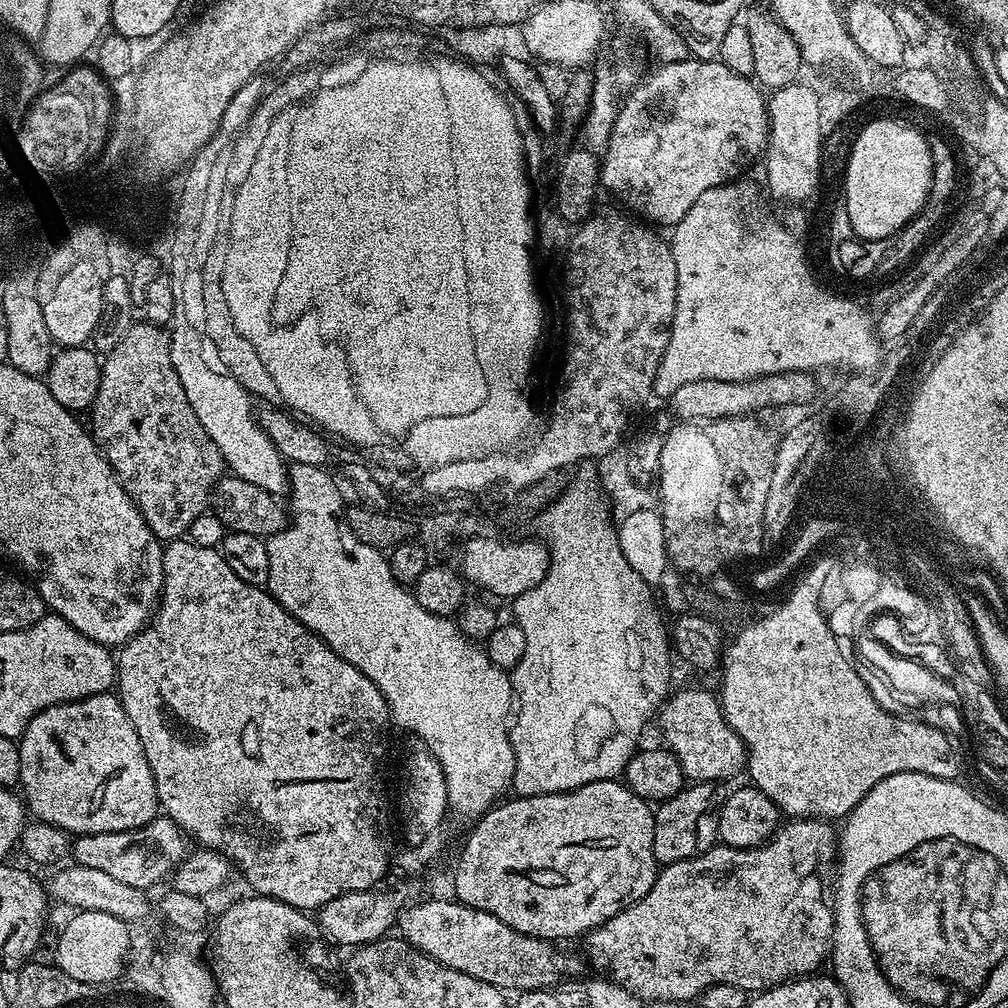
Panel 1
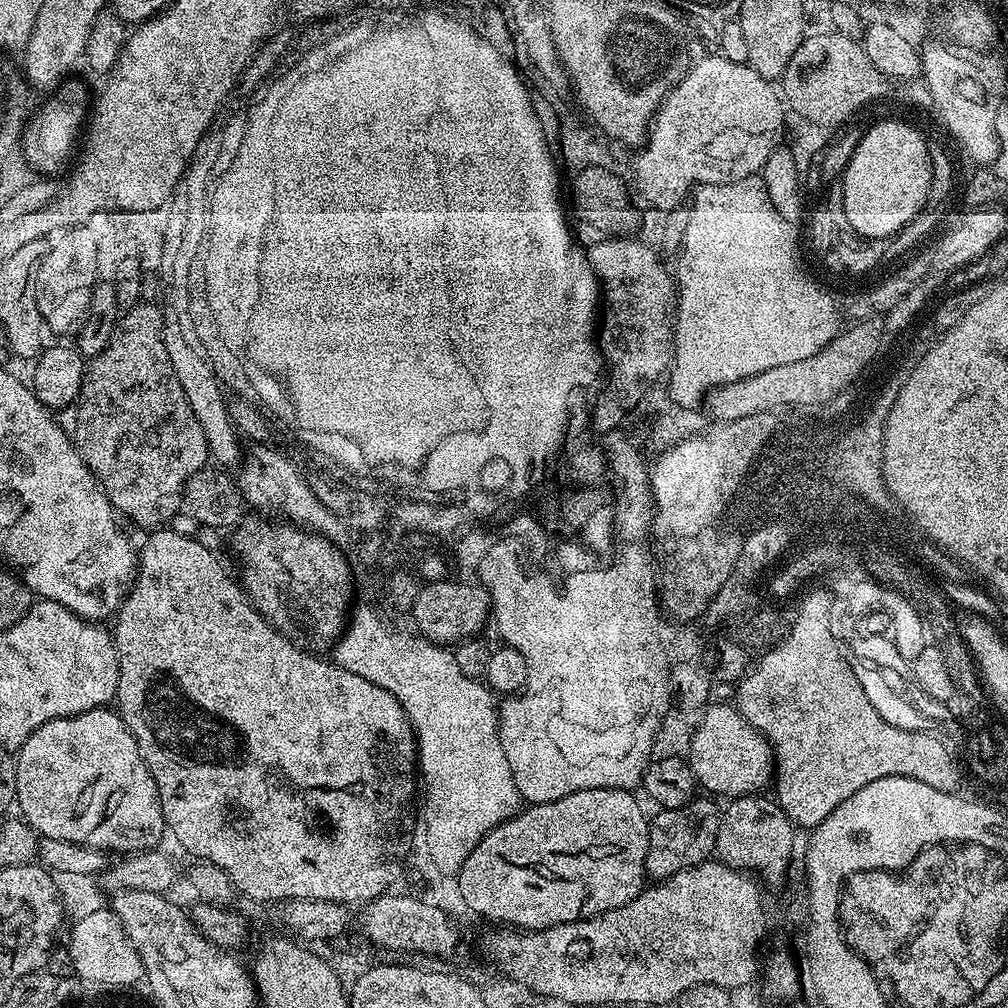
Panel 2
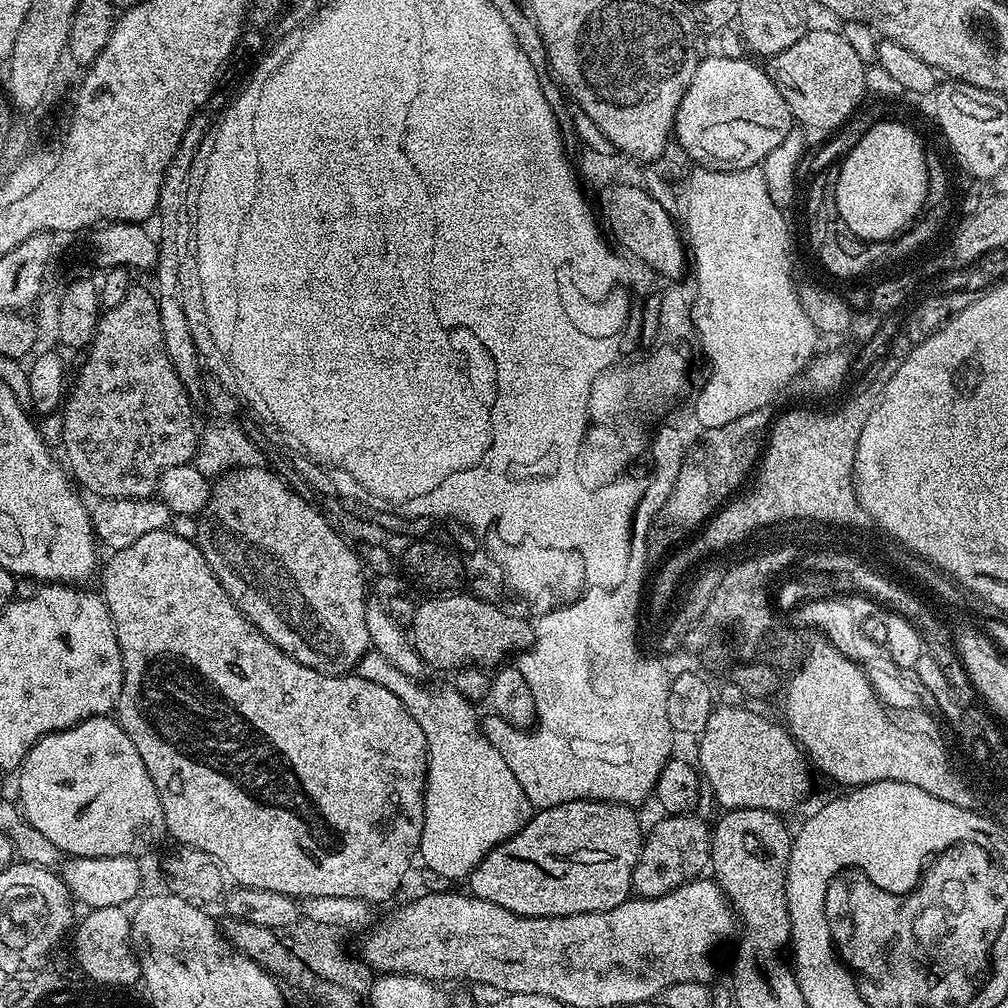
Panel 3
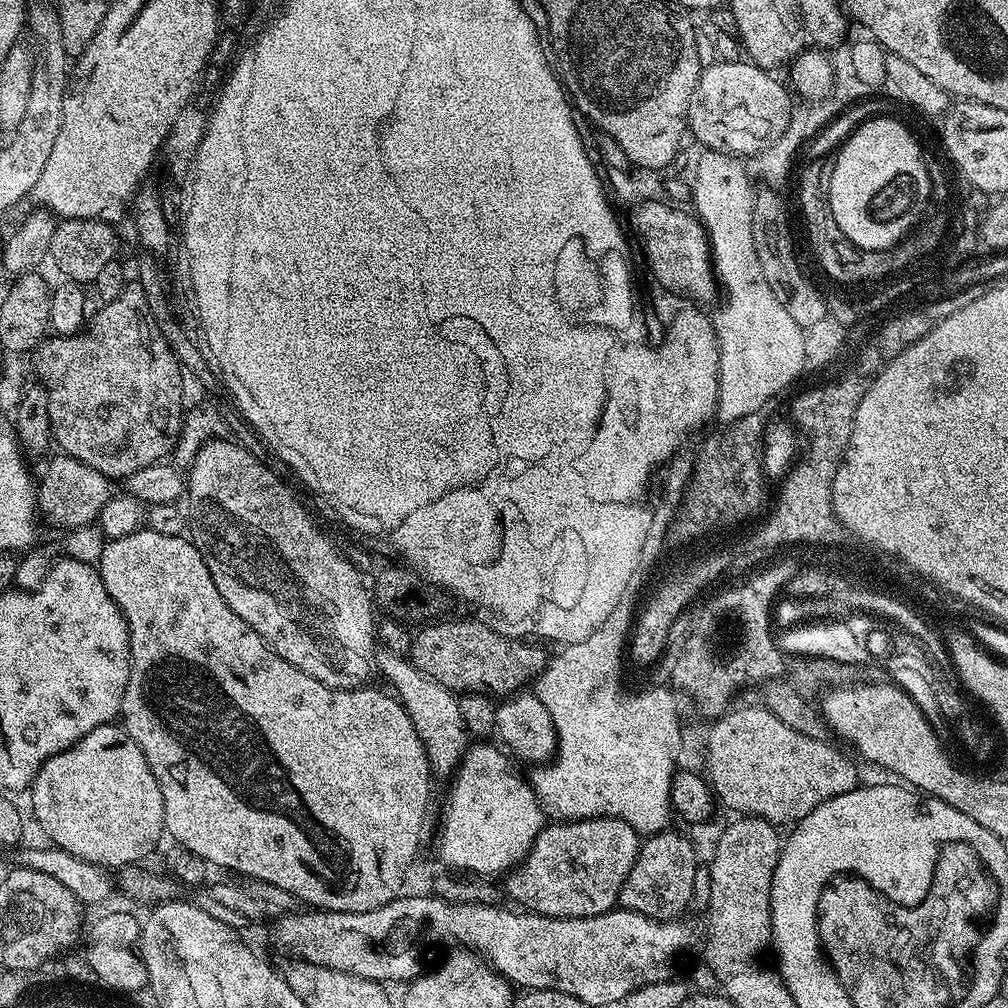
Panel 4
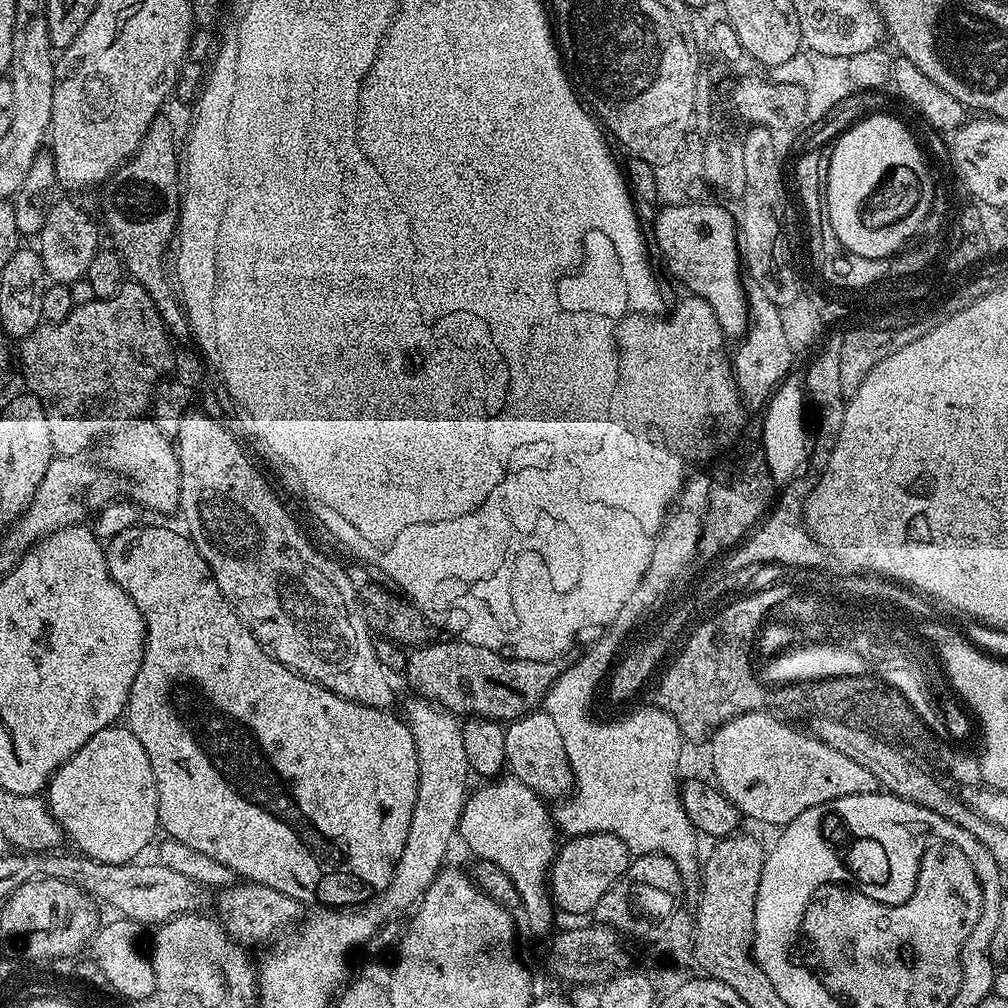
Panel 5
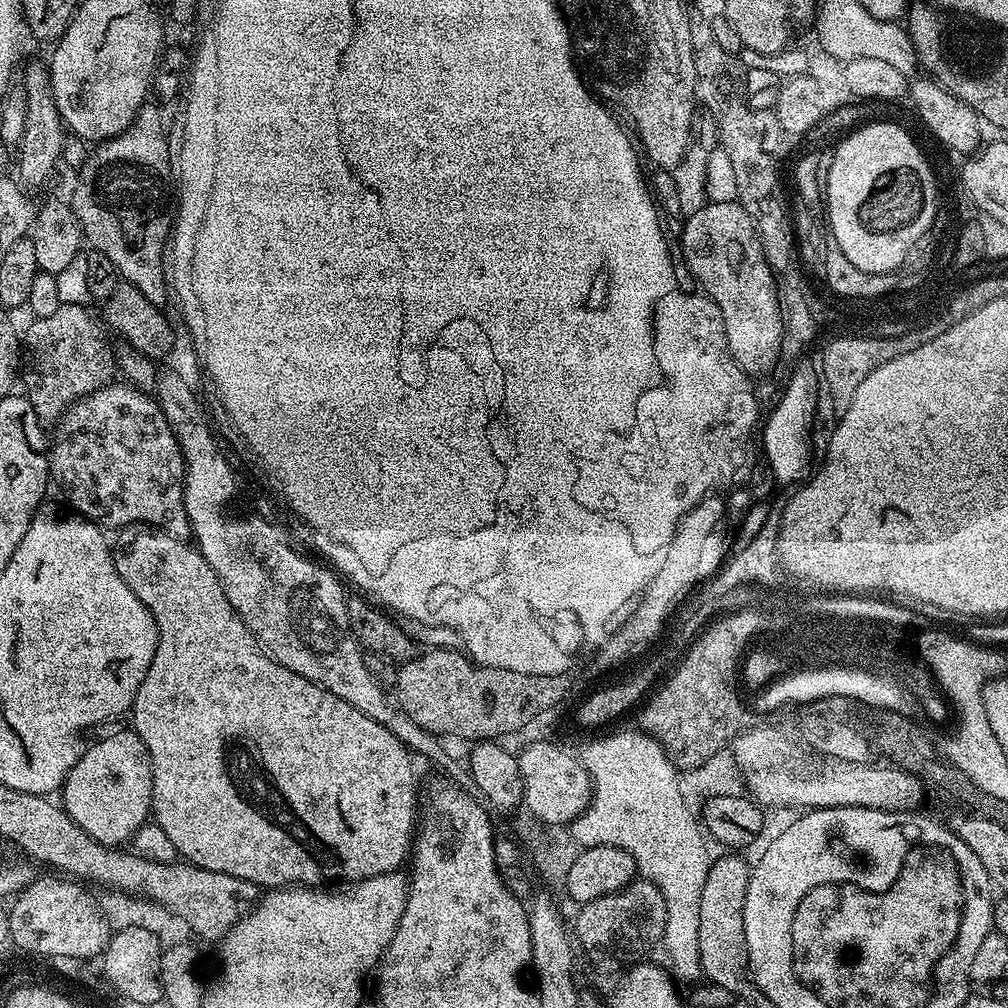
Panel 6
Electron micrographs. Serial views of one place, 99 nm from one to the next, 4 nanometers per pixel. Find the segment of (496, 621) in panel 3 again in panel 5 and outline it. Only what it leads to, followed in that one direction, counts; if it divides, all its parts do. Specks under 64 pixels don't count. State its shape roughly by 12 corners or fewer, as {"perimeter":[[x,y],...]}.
{"perimeter":[[465,640],[409,651],[411,691],[457,718],[543,705],[560,660]]}

